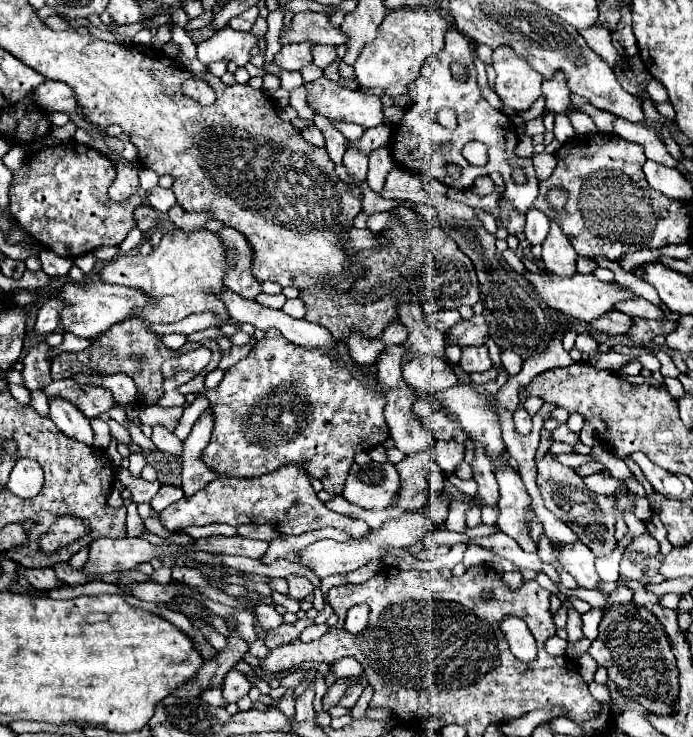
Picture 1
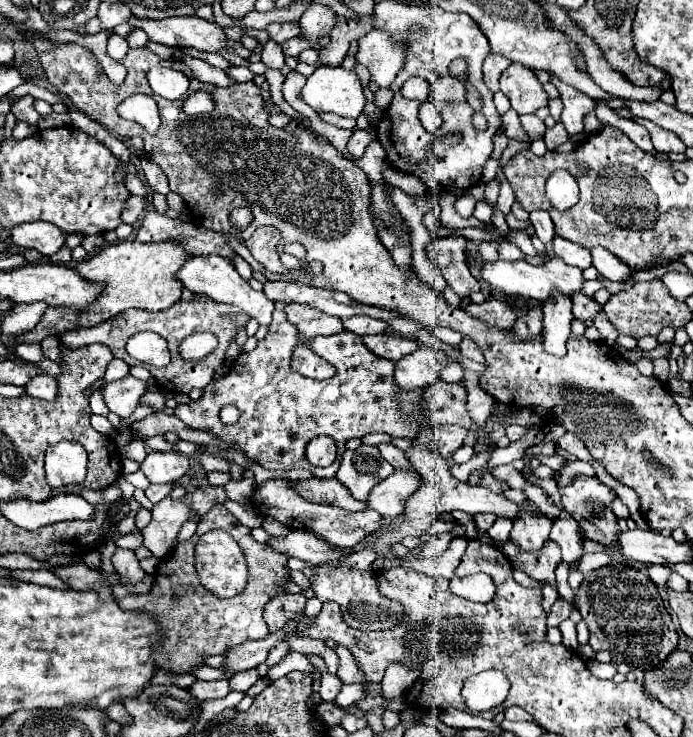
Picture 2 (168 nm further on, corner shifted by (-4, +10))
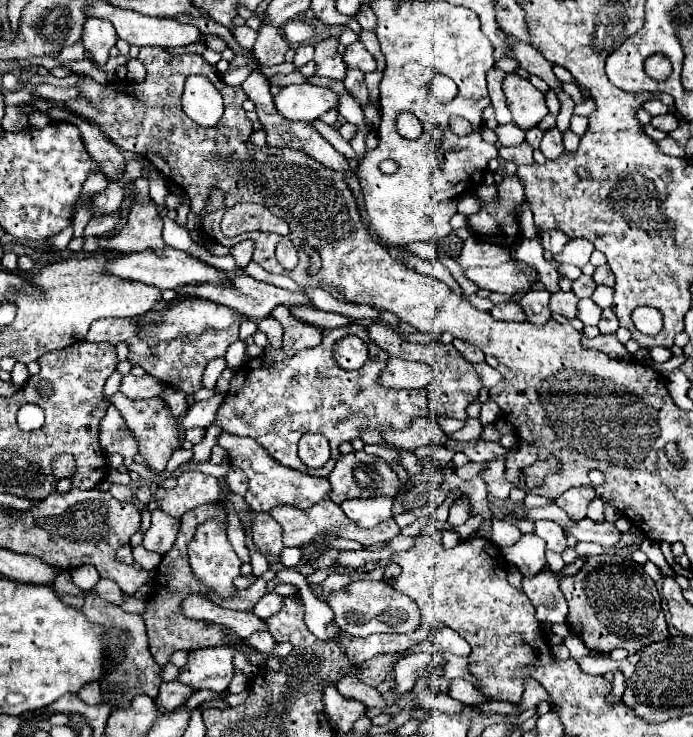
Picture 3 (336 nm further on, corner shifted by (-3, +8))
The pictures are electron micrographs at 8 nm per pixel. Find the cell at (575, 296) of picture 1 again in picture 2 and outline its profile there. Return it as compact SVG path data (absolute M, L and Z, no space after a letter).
M550 258L544 264L530 264L526 260L516 260L516 262L504 262L504 260L496 260L496 262L488 262L482 268L482 278L492 284L496 290L506 292L506 294L520 294L520 296L528 296L528 298L536 298L540 302L546 302L550 298L554 298L554 292L572 298L576 292L582 290L584 286L584 276L580 268L568 266L564 264L560 258Z

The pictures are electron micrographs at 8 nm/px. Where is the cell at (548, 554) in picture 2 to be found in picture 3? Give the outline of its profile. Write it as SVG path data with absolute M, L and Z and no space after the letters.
M585 556L583 560L575 576L561 580L561 592L569 606L567 624L589 650L603 654L625 648L633 654L669 636L659 592L641 564L621 556Z

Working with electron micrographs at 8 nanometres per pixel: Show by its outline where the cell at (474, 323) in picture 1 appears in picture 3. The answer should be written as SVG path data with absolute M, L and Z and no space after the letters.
M505 302L499 304L491 310L491 316L497 320L515 320L515 322L525 322L527 316L523 312L523 308L517 302Z

